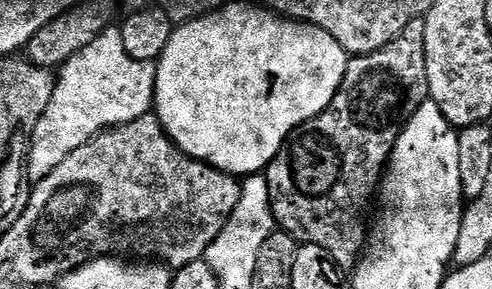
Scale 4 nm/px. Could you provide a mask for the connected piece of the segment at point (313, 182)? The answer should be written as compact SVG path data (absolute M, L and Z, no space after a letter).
M419 22L412 23L382 49L369 55L349 58L342 85L338 85L327 109L309 123L296 128L266 168L268 200L272 203L275 226L295 237L301 244L318 245L318 249L325 251L341 272L355 271L356 264L360 262L366 246L364 210L377 194L392 146L400 136L400 128L425 102L425 69L424 28Z

